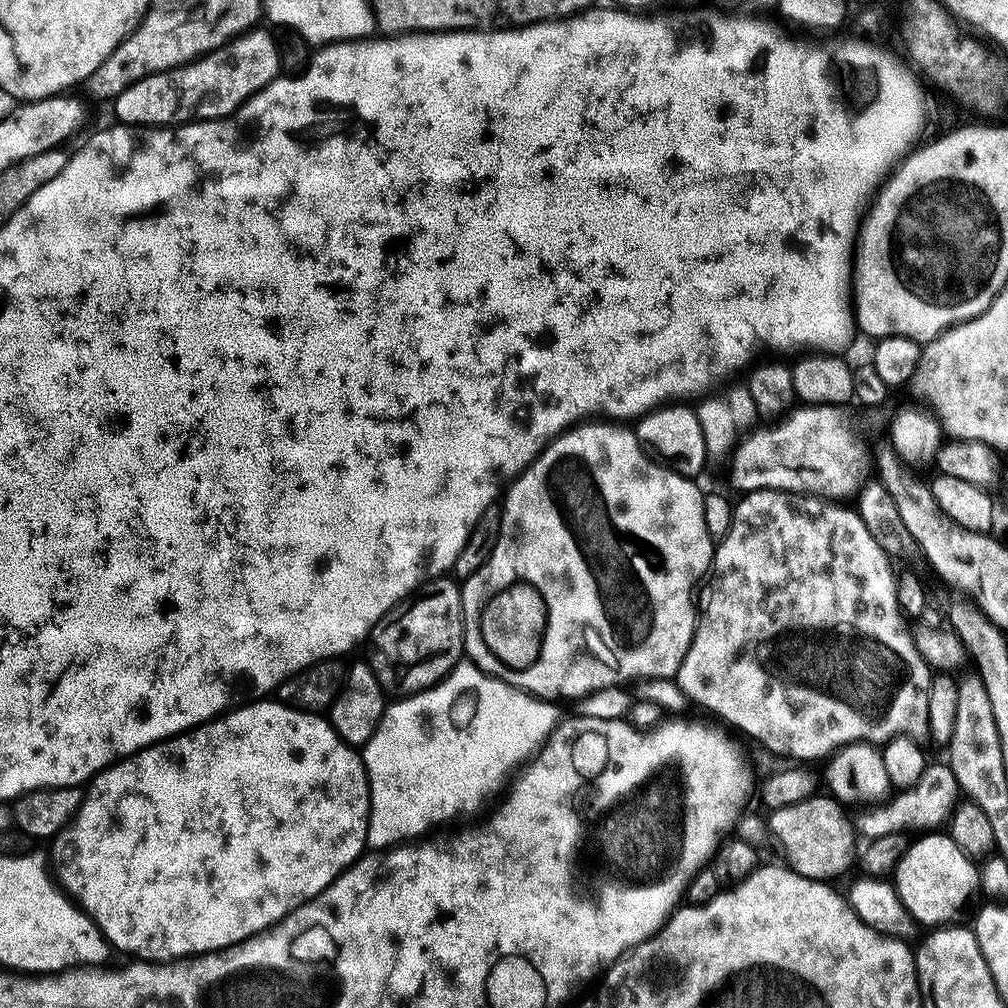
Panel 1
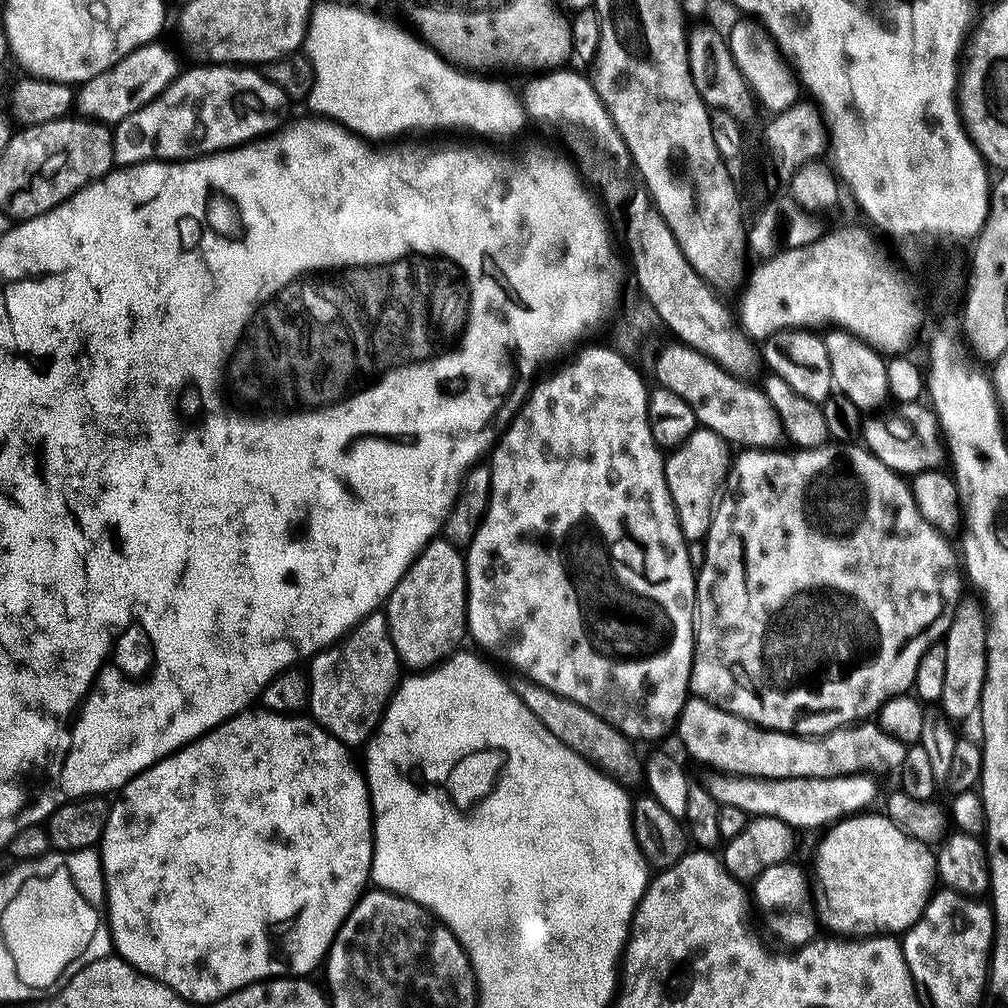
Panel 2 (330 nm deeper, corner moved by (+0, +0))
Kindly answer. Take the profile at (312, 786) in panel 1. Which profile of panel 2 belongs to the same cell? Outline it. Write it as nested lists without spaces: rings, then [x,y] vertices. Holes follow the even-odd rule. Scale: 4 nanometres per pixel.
[[[245,710],[231,716],[226,722],[219,724],[214,730],[210,730],[204,736],[198,737],[197,740],[191,740],[185,746],[176,752],[171,752],[166,758],[162,758],[154,766],[150,766],[144,772],[140,772],[128,784],[119,789],[116,801],[111,801],[108,810],[108,821],[104,827],[104,834],[100,838],[98,851],[101,861],[104,865],[104,887],[106,889],[106,919],[109,929],[112,933],[112,946],[115,955],[126,961],[130,966],[134,966],[142,974],[170,986],[183,1000],[189,1000],[193,1006],[210,1006],[216,1000],[226,998],[231,992],[242,990],[251,984],[259,984],[262,980],[271,980],[273,978],[304,978],[316,967],[325,963],[329,948],[332,947],[334,938],[342,926],[342,922],[352,912],[352,907],[356,905],[357,900],[364,895],[370,884],[372,874],[372,799],[368,797],[368,782],[364,779],[361,765],[351,756],[349,745],[343,744],[338,738],[334,738],[325,728],[321,728],[315,719],[307,718],[300,714],[285,714],[282,712],[270,712],[259,710],[252,712]]]

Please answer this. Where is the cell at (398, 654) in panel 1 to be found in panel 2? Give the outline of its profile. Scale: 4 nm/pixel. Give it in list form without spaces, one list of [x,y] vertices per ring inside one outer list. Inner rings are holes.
[[[443,538],[432,540],[394,586],[386,601],[388,636],[396,658],[408,670],[431,670],[466,640],[468,581],[461,549]]]

